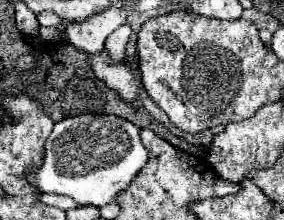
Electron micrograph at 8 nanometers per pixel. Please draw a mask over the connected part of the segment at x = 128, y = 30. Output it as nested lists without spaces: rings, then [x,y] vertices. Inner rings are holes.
[[[126,22],[124,26],[120,26],[114,34],[110,34],[106,38],[106,50],[110,52],[110,56],[116,62],[120,62],[124,58],[124,48],[126,48],[126,42],[130,36],[132,36],[132,26]]]

